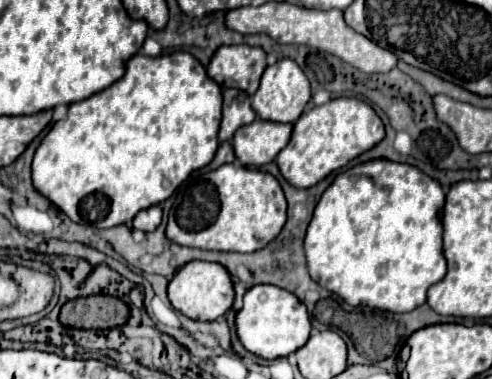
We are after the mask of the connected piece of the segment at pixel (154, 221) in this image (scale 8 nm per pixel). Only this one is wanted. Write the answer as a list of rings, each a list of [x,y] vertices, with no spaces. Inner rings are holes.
[[[154,205],[154,207],[148,207],[148,209],[140,211],[134,217],[132,227],[134,229],[142,229],[142,231],[148,233],[148,231],[154,231],[160,225],[160,221],[162,221],[162,209],[158,205]]]

